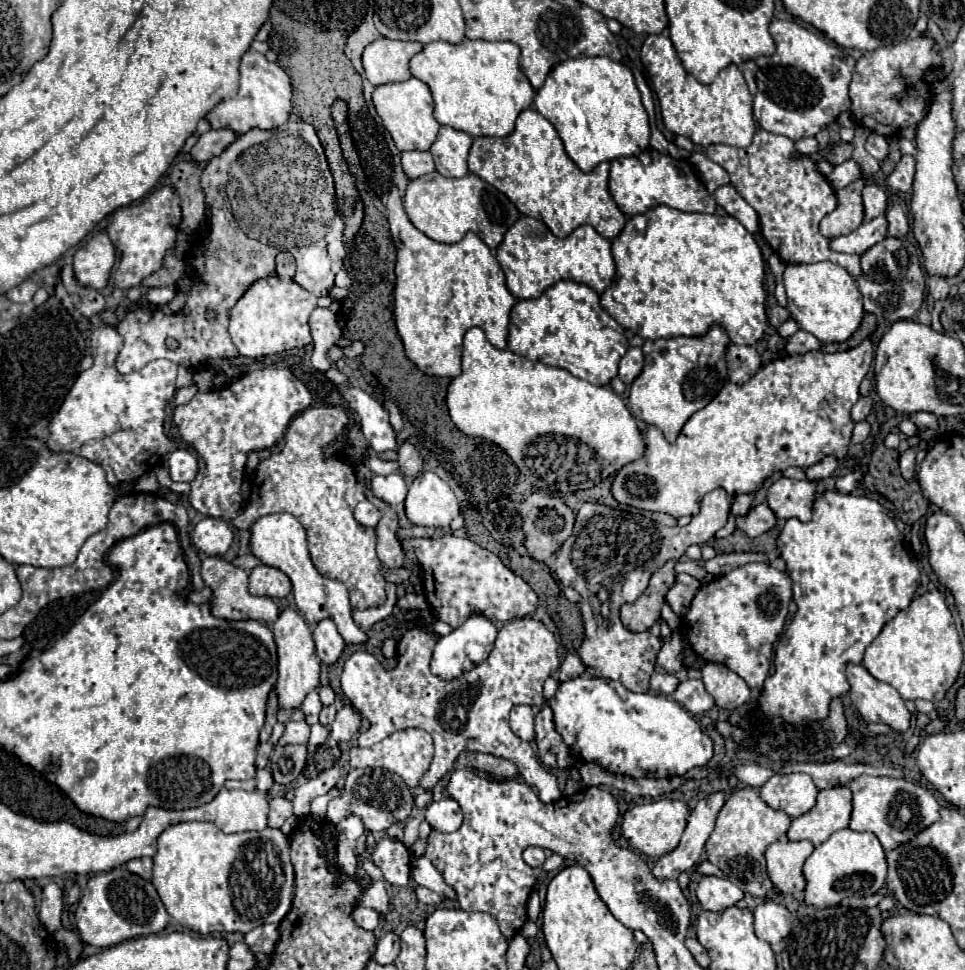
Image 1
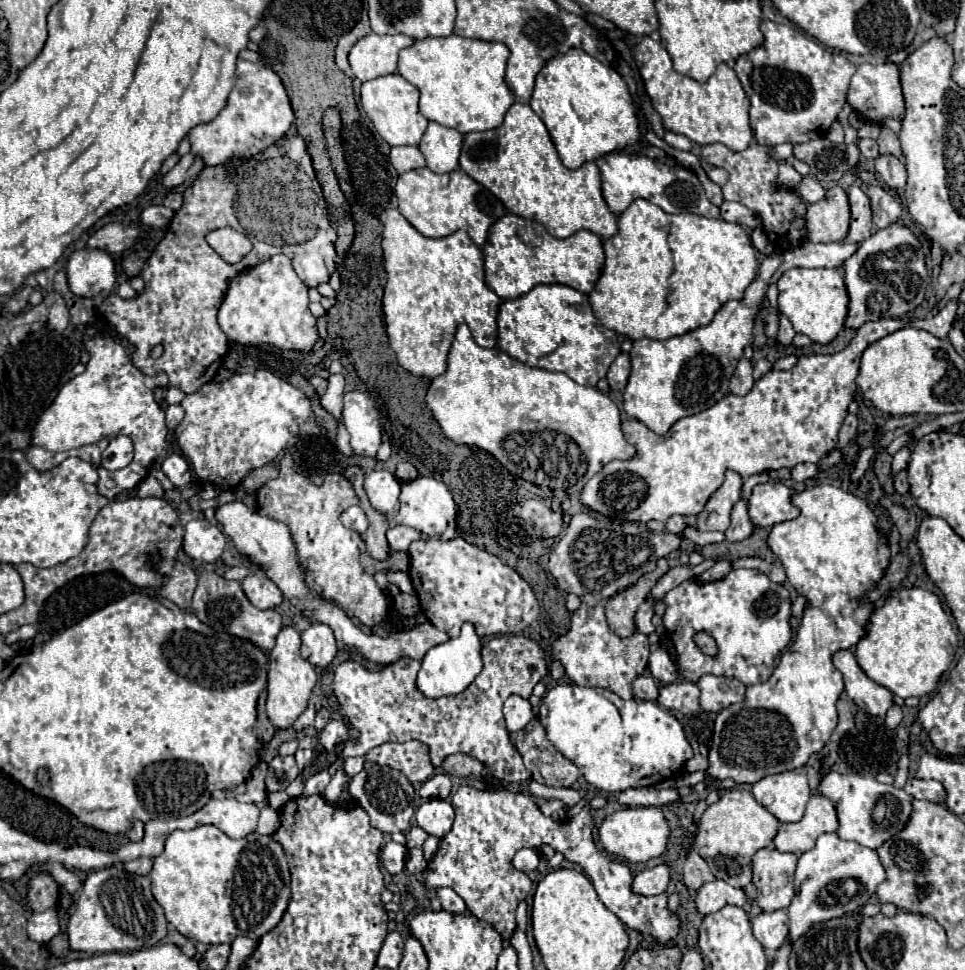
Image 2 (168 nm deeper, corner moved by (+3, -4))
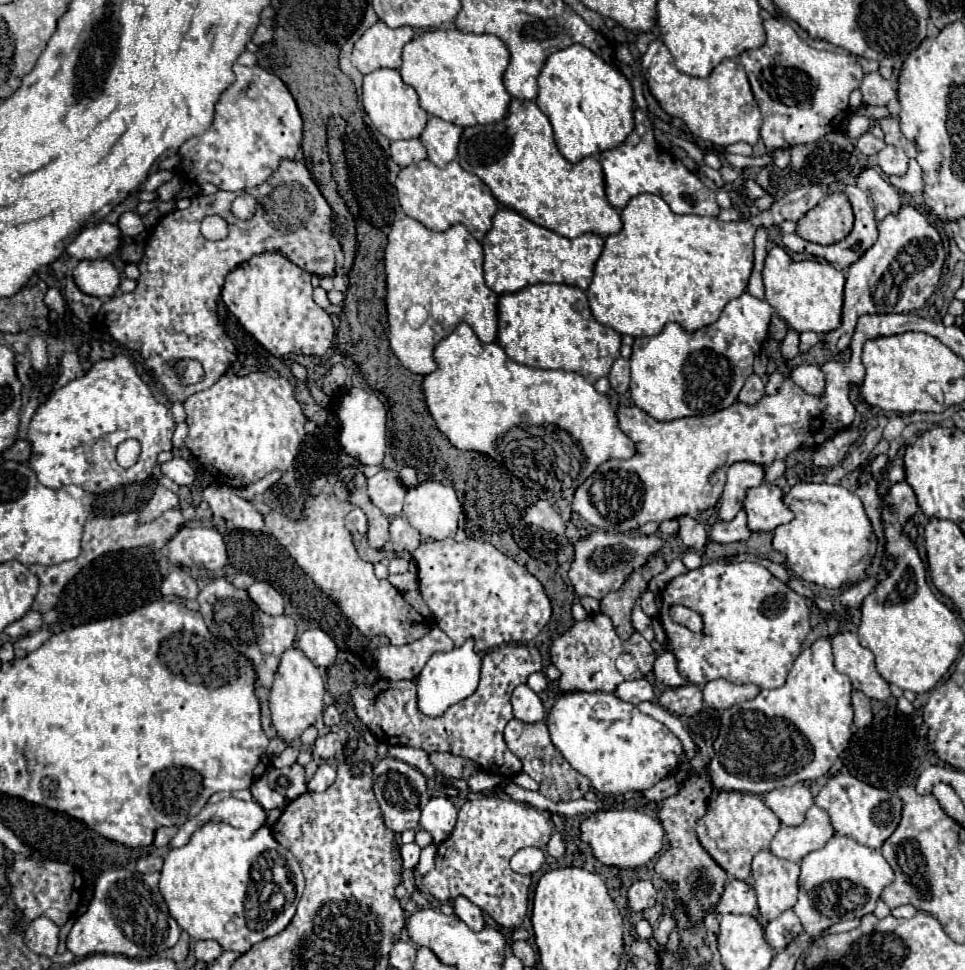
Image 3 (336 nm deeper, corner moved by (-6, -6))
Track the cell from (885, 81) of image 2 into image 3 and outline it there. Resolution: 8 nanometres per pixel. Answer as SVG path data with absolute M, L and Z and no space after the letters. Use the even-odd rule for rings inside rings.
M868 73L860 85L864 105L892 105L896 101L896 89L880 73Z

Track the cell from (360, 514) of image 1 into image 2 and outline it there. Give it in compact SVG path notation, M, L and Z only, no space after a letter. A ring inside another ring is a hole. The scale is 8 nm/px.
M353 505L353 507L345 509L343 515L341 515L341 521L343 521L345 527L349 527L349 529L361 533L361 535L369 527L369 521L367 521L367 517L365 517L365 513L363 513L363 509L359 505Z

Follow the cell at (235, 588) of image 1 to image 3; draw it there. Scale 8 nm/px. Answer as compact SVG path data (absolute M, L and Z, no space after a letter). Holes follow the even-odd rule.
M224 577L214 579L212 583L208 583L200 591L196 601L200 605L200 613L202 613L208 629L210 629L210 633L216 635L218 639L224 639L226 643L230 643L238 653L246 655L252 661L252 667L254 667L256 677L258 677L256 679L258 685L270 689L274 673L280 665L282 653L288 651L290 647L294 647L294 639L296 639L294 619L290 619L286 615L270 617L270 615L262 613L256 607L256 603L248 597L246 591L236 589Z

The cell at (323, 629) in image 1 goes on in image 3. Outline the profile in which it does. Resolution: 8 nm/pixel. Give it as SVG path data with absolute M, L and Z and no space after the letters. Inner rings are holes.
M308 629L300 635L296 647L316 665L316 667L330 667L336 659L338 647L328 633L322 629Z

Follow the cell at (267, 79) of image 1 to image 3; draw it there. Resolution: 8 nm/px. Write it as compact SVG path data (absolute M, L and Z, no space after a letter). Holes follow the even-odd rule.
M234 63L234 75L236 81L222 91L216 103L210 129L178 149L178 171L184 179L198 185L214 183L224 191L244 191L264 183L282 159L294 159L302 141L302 117L296 101L276 75L258 65L244 67L238 63ZM210 163L218 163L220 171L210 173Z

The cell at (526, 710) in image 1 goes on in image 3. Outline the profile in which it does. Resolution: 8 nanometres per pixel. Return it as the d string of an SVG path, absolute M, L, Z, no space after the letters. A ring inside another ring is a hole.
M518 685L514 689L512 707L514 707L514 717L520 721L526 721L526 723L544 721L542 701L528 685Z

